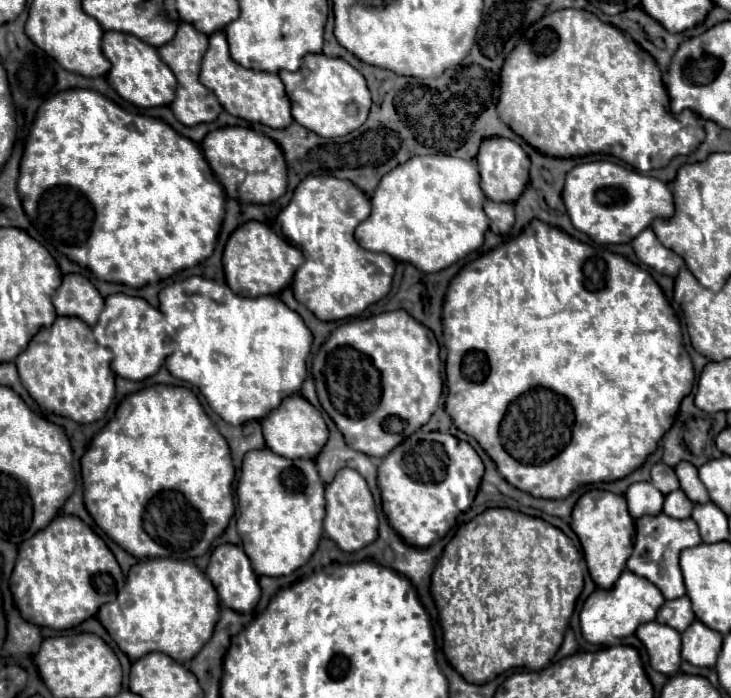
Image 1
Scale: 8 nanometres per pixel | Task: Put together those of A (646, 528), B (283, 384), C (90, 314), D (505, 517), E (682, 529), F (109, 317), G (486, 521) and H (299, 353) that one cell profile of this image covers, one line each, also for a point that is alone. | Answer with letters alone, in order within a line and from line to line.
A E
B H
C
D G
F

